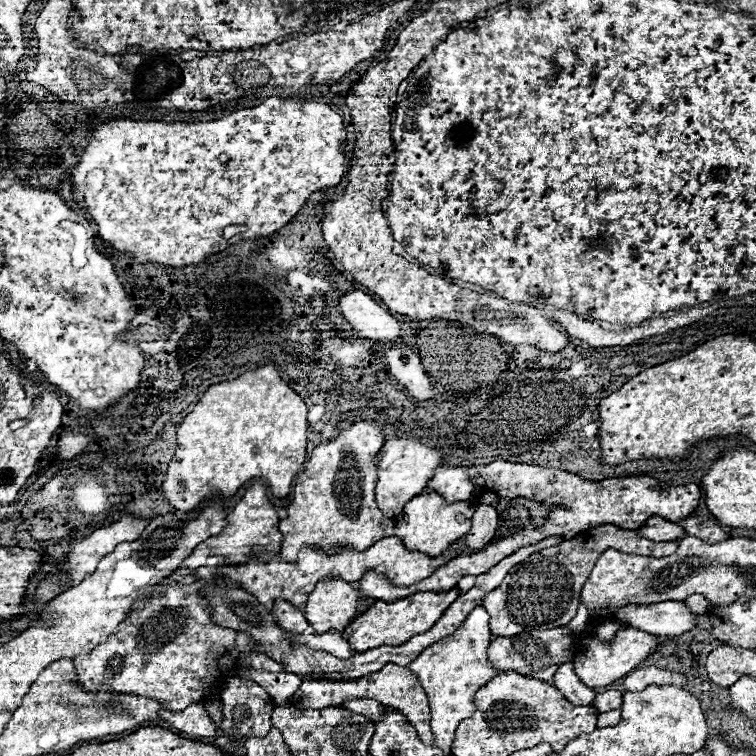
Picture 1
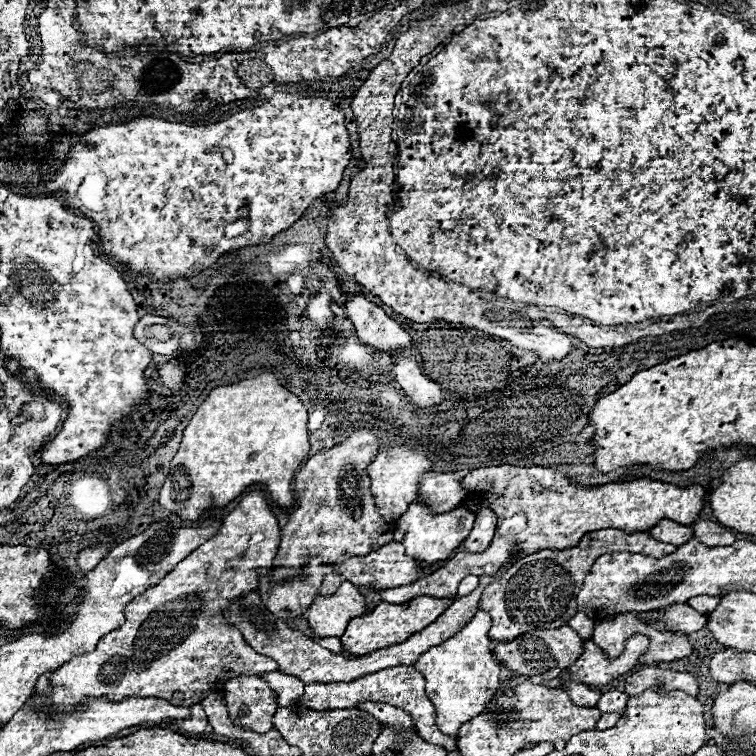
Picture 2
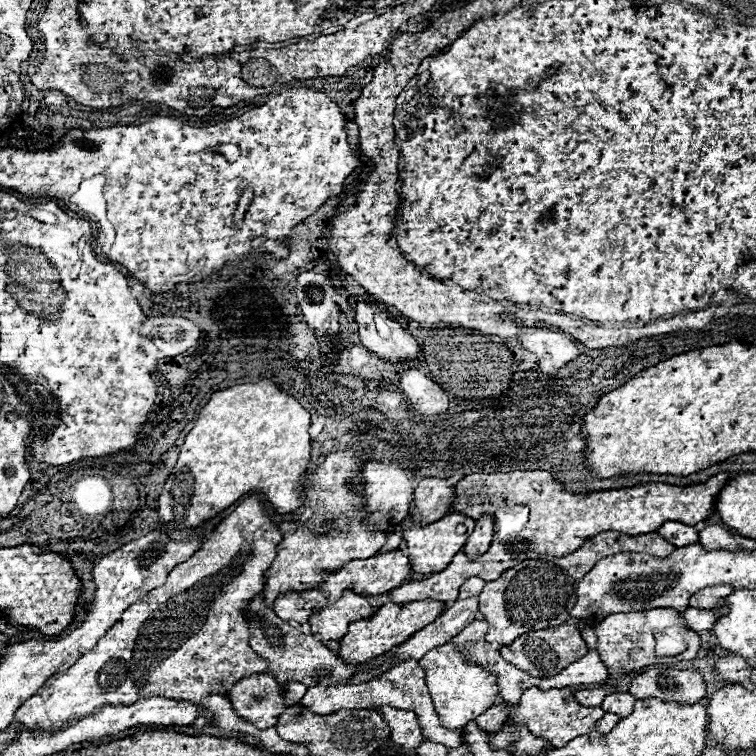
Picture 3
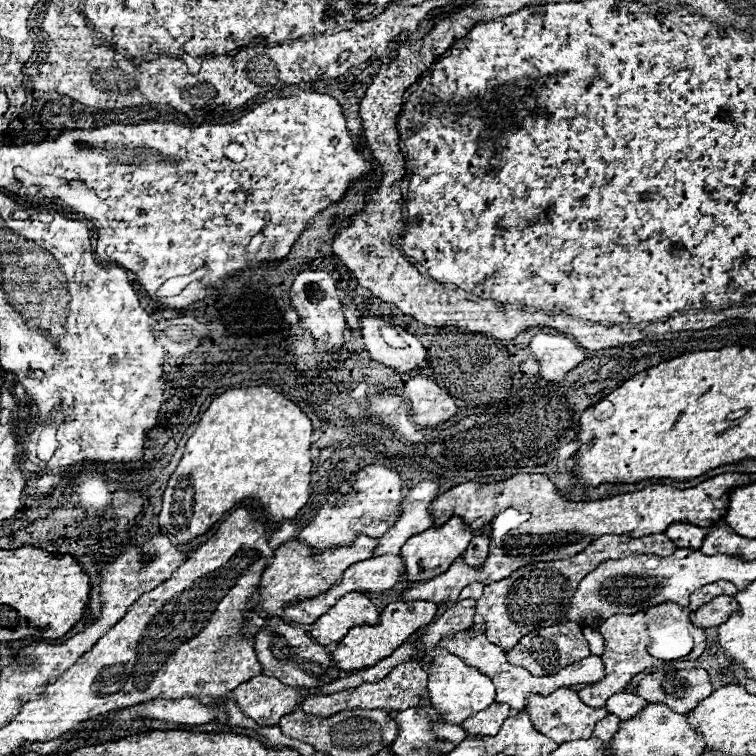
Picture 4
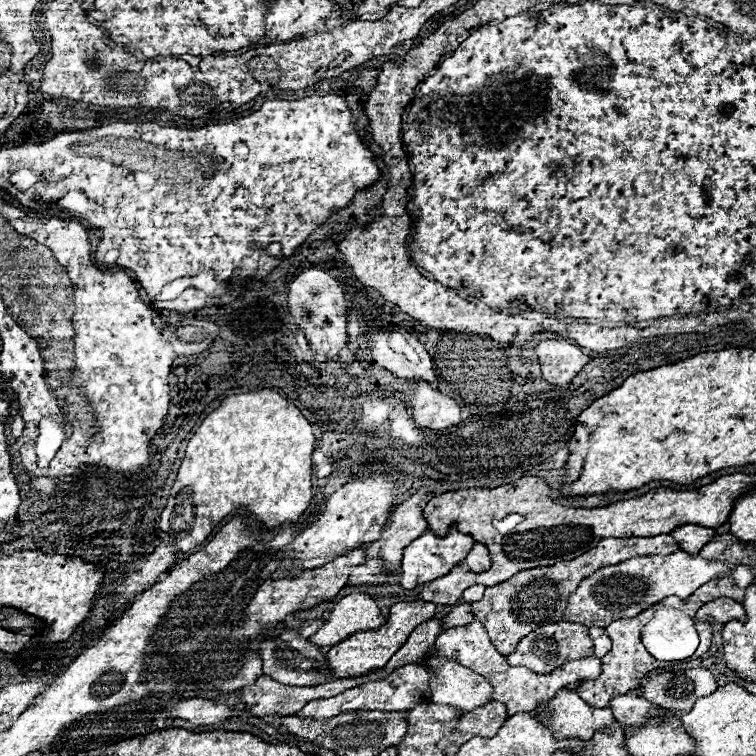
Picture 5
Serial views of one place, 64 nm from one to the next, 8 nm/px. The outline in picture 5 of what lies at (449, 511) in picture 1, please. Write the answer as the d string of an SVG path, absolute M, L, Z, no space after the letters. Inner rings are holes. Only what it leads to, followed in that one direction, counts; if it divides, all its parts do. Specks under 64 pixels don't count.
M456 524L450 526L450 530L446 532L446 536L436 536L434 532L424 532L420 538L412 540L406 548L404 548L404 558L402 558L402 588L406 590L414 590L418 588L422 582L432 582L440 576L446 576L458 562L462 562L468 552L472 550L472 544L474 540L470 538L470 534L460 534ZM404 566L410 566L410 568L404 568ZM412 566L418 566L418 568L412 568ZM420 566L430 566L430 568L420 568Z

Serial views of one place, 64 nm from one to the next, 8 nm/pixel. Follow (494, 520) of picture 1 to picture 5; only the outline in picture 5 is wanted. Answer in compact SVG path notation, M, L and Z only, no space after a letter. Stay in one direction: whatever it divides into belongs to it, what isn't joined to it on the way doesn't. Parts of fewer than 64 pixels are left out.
M474 542L470 554L466 556L464 564L468 566L470 572L484 572L490 568L490 556L488 556L488 548L482 542Z

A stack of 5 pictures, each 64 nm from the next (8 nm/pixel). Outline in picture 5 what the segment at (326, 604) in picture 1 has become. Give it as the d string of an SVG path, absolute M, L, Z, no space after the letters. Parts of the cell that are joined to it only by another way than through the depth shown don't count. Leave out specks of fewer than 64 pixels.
M348 594L332 610L330 618L308 638L316 646L336 646L348 634L374 630L386 622L380 608L368 594Z

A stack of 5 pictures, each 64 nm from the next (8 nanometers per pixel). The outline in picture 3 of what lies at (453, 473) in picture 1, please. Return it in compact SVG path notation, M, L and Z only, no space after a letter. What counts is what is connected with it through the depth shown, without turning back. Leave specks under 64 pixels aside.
M424 478L418 482L414 490L414 500L410 506L410 514L422 524L434 522L448 514L456 498L456 488L450 486L446 478Z

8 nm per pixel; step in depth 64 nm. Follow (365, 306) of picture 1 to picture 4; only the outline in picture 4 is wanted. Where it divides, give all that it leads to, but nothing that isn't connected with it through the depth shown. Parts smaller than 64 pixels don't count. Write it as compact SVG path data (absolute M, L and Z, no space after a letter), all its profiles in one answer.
M364 314L360 328L372 360L394 368L398 374L416 372L426 364L426 348L402 326L390 326L380 316Z

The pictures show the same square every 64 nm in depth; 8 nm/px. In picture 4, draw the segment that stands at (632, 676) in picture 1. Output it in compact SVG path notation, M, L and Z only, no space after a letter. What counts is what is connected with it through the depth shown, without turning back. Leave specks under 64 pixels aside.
M668 670L646 674L638 686L636 694L648 702L662 702L678 712L690 712L698 700L712 692L710 678L706 670Z

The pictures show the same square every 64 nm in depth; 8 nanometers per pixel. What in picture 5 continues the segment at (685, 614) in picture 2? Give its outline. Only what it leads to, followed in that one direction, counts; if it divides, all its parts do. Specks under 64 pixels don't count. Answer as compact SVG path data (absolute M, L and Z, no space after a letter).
M716 598L712 602L706 602L696 612L696 620L710 622L710 624L726 624L732 618L746 620L746 612L744 612L744 606L740 602L734 602L730 598Z

